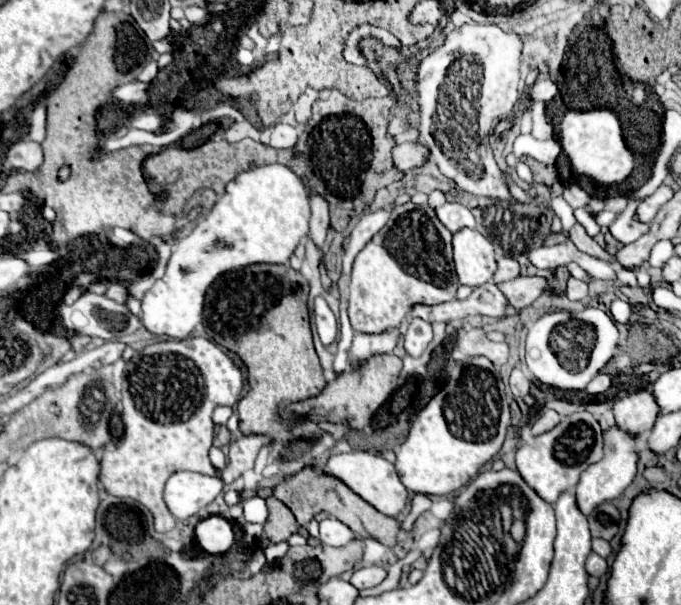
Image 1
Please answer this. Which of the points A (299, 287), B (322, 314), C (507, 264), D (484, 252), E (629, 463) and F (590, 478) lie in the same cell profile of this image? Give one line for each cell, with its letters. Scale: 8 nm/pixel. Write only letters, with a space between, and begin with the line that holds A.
A
B
C
D
E F

